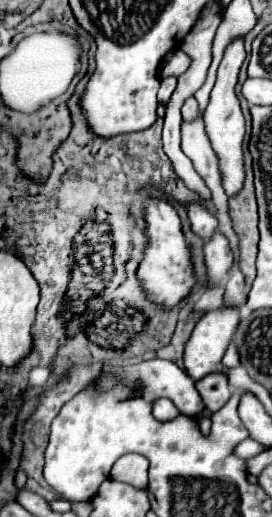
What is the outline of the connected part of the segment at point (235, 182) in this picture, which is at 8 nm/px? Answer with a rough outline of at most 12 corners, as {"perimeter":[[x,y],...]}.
{"perimeter":[[243,37],[225,49],[205,129],[221,159],[225,191],[245,179],[245,117],[235,95]]}

